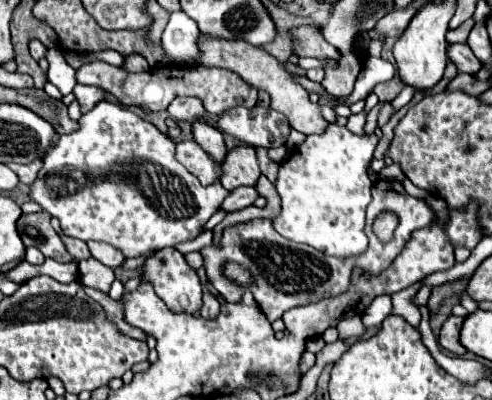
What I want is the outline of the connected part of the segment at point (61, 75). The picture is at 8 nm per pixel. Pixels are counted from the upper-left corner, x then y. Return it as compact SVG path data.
M49 53L47 55L47 61L49 61L49 81L63 93L63 95L69 95L73 91L73 87L77 85L77 79L75 79L75 69L65 61L63 53Z

